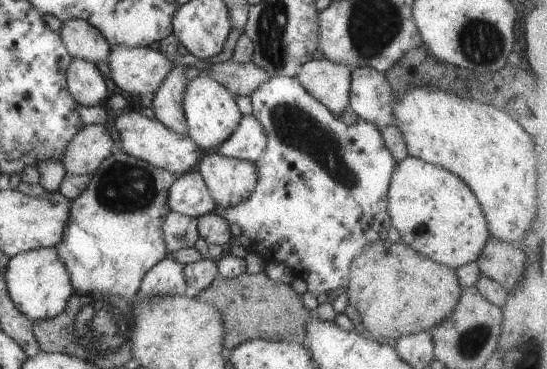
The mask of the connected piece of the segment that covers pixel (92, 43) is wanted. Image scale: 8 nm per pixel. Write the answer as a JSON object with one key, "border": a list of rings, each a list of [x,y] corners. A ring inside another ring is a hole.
{"border":[[[74,19],[63,22],[59,34],[63,44],[73,58],[97,64],[108,61],[112,46],[106,38],[87,21]]]}

